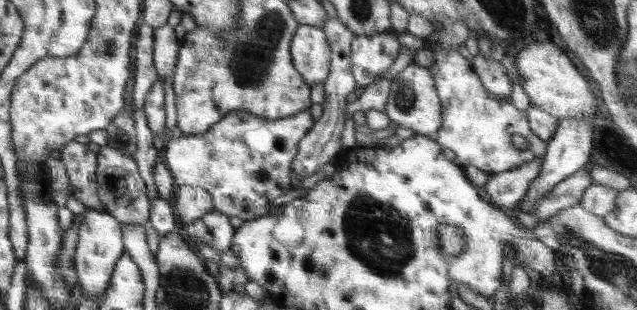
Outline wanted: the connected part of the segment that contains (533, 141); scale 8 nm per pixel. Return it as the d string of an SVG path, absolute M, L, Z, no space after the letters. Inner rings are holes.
M435 48L433 65L428 71L435 83L443 119L441 128L433 138L436 143L455 153L456 164L461 167L474 165L492 175L512 171L535 158L543 158L547 142L538 139L531 132L526 111L519 111L510 102L501 104L488 93L473 72L472 63L458 50ZM513 135L525 138L529 142L529 148L522 151L514 147Z

